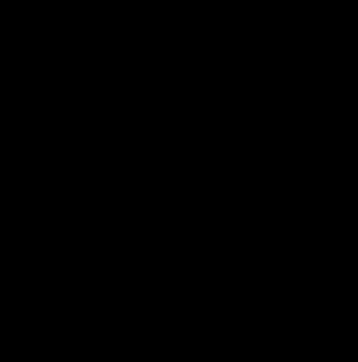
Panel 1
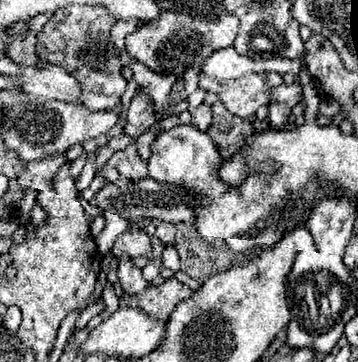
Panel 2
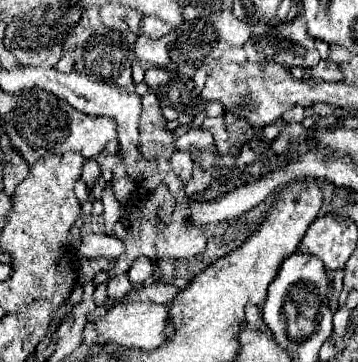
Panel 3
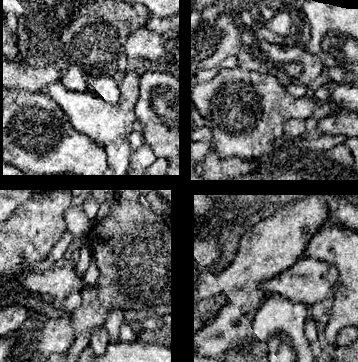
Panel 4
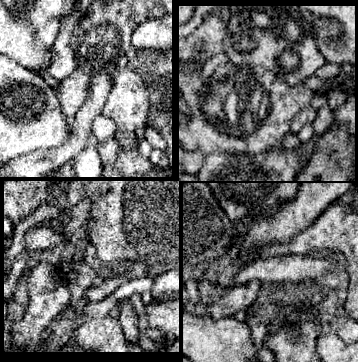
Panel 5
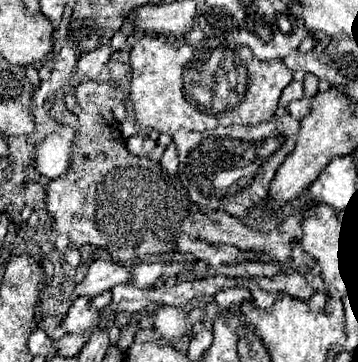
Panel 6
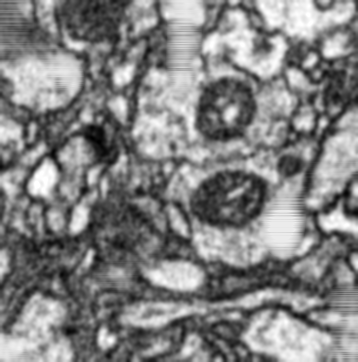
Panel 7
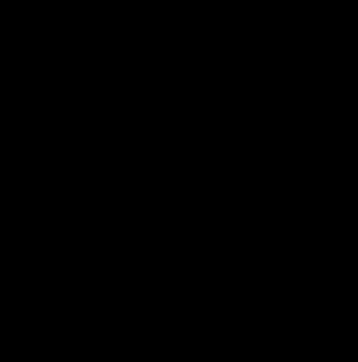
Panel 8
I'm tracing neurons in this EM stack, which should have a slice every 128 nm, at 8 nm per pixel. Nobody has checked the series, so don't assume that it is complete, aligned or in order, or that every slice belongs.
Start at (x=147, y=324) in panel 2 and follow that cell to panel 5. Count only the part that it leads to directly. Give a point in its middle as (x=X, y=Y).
(x=223, y=344)

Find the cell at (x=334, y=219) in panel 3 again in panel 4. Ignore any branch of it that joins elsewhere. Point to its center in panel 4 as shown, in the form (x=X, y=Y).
(x=312, y=280)

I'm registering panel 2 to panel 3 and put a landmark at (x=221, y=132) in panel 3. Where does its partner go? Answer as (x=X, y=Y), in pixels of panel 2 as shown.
(x=208, y=129)

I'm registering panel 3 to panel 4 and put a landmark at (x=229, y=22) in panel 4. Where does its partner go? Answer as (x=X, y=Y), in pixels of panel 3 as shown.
(x=230, y=13)

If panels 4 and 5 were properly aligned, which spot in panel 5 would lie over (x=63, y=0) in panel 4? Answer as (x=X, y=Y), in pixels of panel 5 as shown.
(x=63, y=1)

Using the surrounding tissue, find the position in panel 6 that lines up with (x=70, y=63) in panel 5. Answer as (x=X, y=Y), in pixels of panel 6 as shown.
(x=55, y=50)

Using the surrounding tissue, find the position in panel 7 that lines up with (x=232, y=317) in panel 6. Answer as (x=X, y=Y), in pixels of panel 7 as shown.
(x=247, y=346)

